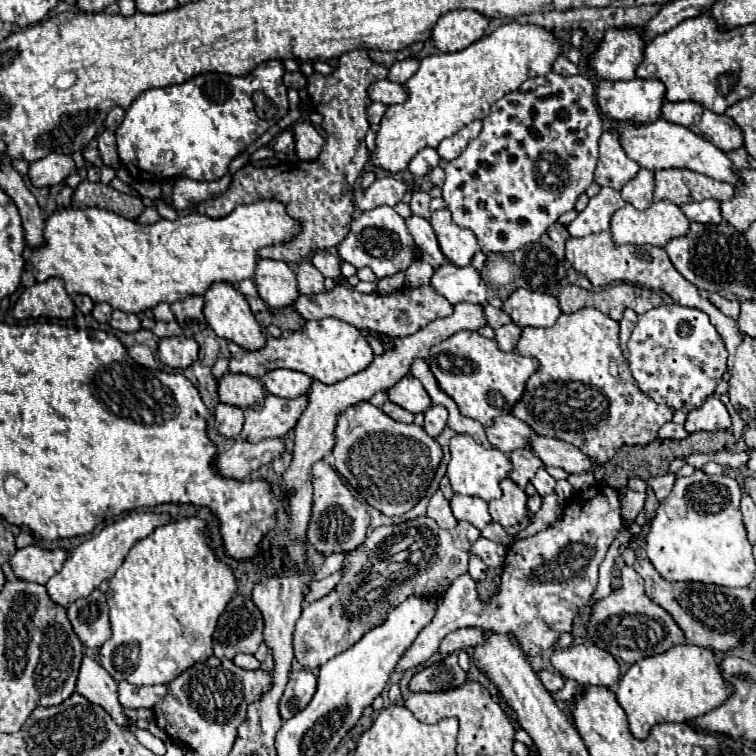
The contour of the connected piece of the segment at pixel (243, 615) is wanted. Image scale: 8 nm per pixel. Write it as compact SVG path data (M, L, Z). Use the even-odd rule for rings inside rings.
M242 595L232 597L214 631L214 655L234 659L238 653L256 653L262 641L262 617L256 605Z

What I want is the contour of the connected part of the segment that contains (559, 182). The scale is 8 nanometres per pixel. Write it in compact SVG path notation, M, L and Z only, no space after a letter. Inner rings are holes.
M550 71L542 77L534 77L534 79L528 79L524 81L524 85L514 91L514 93L508 93L504 95L500 101L496 101L492 107L490 107L490 115L482 121L482 131L480 135L468 143L468 147L452 161L446 163L444 167L444 173L446 173L446 179L444 179L444 185L442 185L442 199L446 201L446 209L450 209L452 213L452 221L464 229L470 229L476 239L478 239L478 245L480 245L480 251L482 253L510 253L510 251L516 251L520 247L524 247L526 243L534 243L538 241L550 225L556 223L556 219L574 209L574 203L576 199L592 185L594 181L594 169L596 169L596 161L598 161L598 139L604 131L604 121L602 121L602 115L598 111L598 105L596 105L596 99L594 99L594 85L584 77L584 75L576 75L576 77L560 77L558 73ZM552 175L552 181L546 183L546 177Z

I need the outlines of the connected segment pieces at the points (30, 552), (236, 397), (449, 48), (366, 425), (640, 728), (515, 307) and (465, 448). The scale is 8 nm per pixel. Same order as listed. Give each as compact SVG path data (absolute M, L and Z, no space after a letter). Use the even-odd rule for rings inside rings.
M28 545L12 555L10 567L18 579L44 585L52 575L56 575L62 569L66 557L68 553L64 549L46 551L38 545Z
M226 373L218 379L218 397L222 403L230 403L242 409L256 407L264 401L264 387L256 377Z
M450 11L432 29L432 43L442 53L462 51L484 35L488 19L476 11Z
M356 403L338 415L336 445L332 449L334 469L372 505L388 517L404 515L426 493L442 449L436 439L428 437L418 425L406 425L390 419L372 403Z
M676 645L676 649L668 649L668 653L636 661L618 681L614 693L628 717L630 733L634 739L642 741L658 723L692 721L722 705L730 695L730 687L720 677L718 657L710 649L696 645Z
M516 289L504 301L502 311L510 315L512 323L518 327L552 327L562 313L556 297L528 289Z
M454 435L450 439L450 463L448 463L448 479L450 485L456 493L460 495L474 495L474 497L482 497L484 501L496 499L500 497L500 487L498 483L508 477L510 471L510 461L508 457L498 451L498 449L484 449L482 445L478 445L470 435Z

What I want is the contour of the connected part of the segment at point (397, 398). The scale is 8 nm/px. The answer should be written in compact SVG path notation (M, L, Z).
M412 375L402 377L394 387L388 389L388 401L404 407L410 413L422 413L430 405L430 397L420 385L420 381Z

